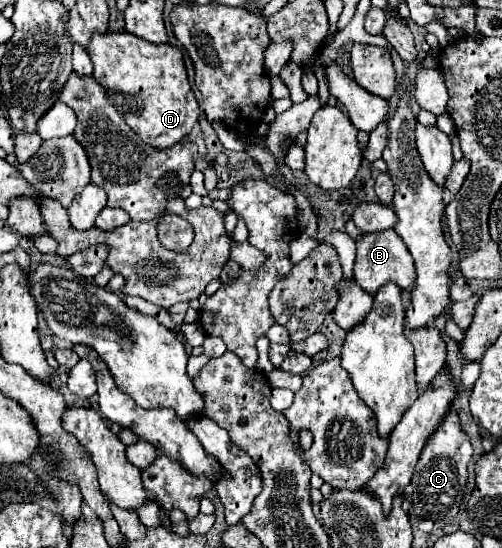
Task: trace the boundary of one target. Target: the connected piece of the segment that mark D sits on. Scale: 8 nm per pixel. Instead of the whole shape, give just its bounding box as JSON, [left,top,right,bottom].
[87,31,199,149]

